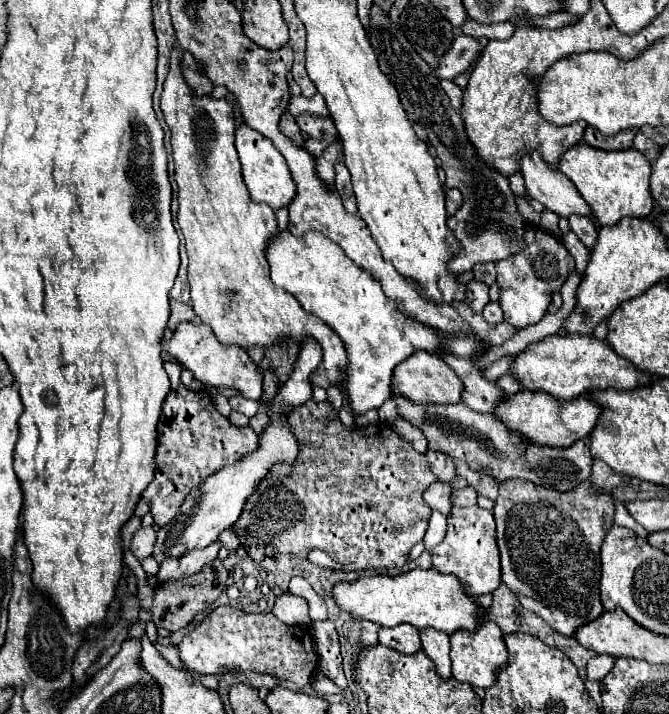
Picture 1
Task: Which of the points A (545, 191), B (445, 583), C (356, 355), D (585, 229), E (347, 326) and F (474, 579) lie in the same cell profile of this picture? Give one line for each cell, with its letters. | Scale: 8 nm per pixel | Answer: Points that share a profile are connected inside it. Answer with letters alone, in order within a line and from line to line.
A
B
C E
D
F

